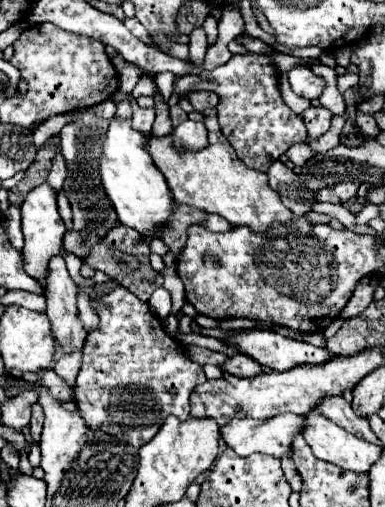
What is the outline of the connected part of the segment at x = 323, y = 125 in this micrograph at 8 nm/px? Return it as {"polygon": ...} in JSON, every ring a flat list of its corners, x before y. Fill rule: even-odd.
{"polygon":[[309,107,307,111,301,113,301,117,305,121,309,139,317,139,317,137,321,137,321,135,325,135,329,131,333,113,327,111,325,107]]}

